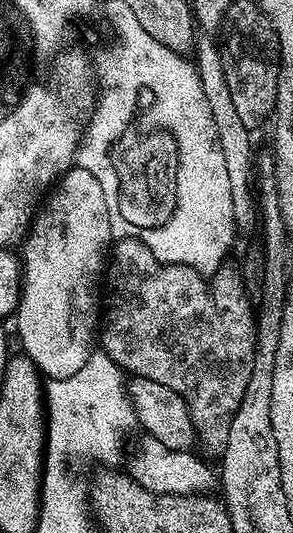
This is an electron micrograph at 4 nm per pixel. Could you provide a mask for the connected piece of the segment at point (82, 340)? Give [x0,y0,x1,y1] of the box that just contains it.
[16,165,111,379]

